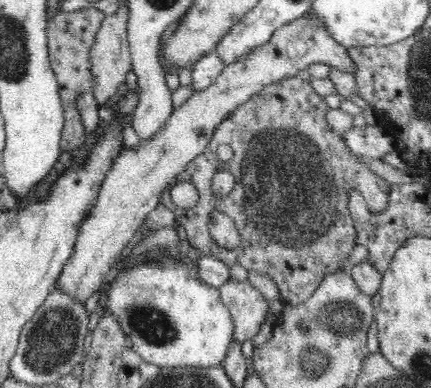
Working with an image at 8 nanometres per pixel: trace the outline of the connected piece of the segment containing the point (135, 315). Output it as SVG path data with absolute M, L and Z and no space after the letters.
M166 258L159 260L164 262L134 266L120 274L109 290L107 308L118 313L124 333L130 336L134 344L132 349L146 361L170 368L221 367L235 342L235 326L230 313L219 299L219 290L189 277L184 269L186 265Z

